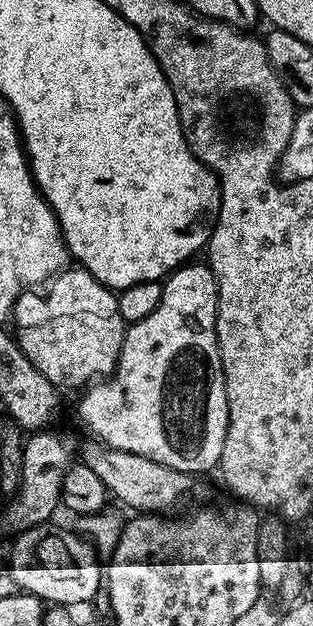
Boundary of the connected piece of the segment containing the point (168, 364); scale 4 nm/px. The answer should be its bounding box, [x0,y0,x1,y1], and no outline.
[76,262,228,473]

